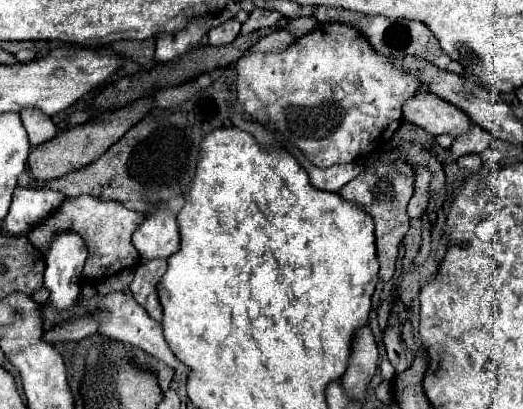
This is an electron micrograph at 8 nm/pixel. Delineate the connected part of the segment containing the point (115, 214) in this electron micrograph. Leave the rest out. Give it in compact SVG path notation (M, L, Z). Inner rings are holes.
M83 194L77 198L65 198L65 202L59 206L57 212L53 212L41 226L37 226L35 230L29 232L29 240L41 252L47 252L47 242L55 234L65 232L65 230L77 232L89 248L83 276L85 278L109 278L125 268L137 266L139 254L137 254L135 246L131 244L131 236L133 236L135 228L143 222L143 218L145 218L145 214L125 208L125 204L121 204L121 202L103 202L99 198L91 198L89 194Z

